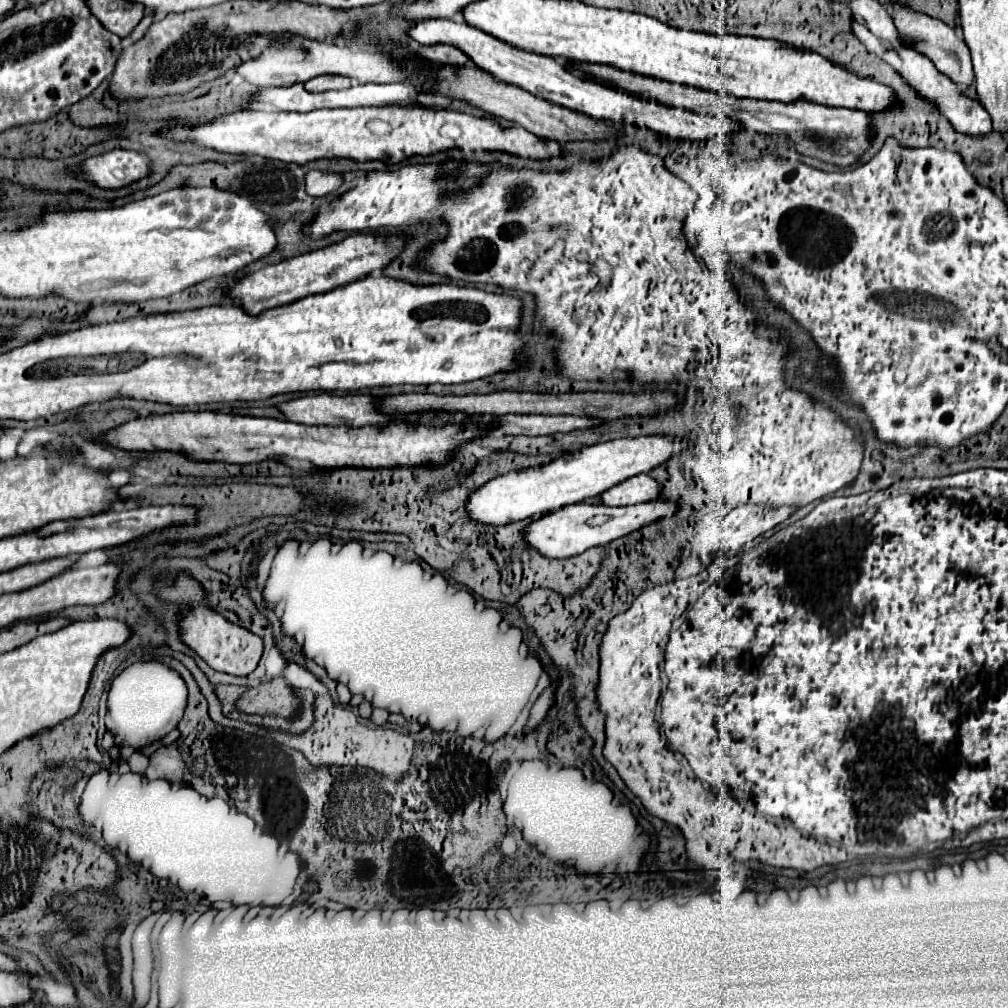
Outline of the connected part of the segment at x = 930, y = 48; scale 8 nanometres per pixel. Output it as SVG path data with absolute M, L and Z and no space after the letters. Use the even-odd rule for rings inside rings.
M895 3L897 7L897 15L895 15L895 27L899 29L901 35L911 37L913 39L913 47L919 49L919 53L923 53L925 57L929 57L935 63L935 69L939 69L939 73L943 73L945 77L949 77L951 81L963 85L963 87L971 87L975 77L973 77L973 67L971 67L971 55L969 49L965 45L965 41L961 39L961 35L955 33L953 27L945 25L943 21L929 17L929 15L915 15L909 13L907 7Z

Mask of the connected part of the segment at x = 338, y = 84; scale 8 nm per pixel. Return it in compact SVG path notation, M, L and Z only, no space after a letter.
M319 75L311 81L307 81L303 87L311 93L323 93L323 91L333 91L333 89L339 91L339 89L351 87L351 79L341 77L341 75Z

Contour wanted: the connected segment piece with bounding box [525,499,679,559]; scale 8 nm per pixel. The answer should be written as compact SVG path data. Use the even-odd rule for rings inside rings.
M649 501L649 503L639 503L639 505L629 505L629 507L605 507L605 505L587 505L587 503L575 503L561 507L539 521L533 521L525 529L525 539L527 543L543 553L545 557L573 557L581 555L583 551L597 547L597 545L607 545L619 537L625 537L627 533L637 531L639 527L647 527L659 519L671 517L677 513L679 507L673 501ZM605 519L605 521L601 521Z

